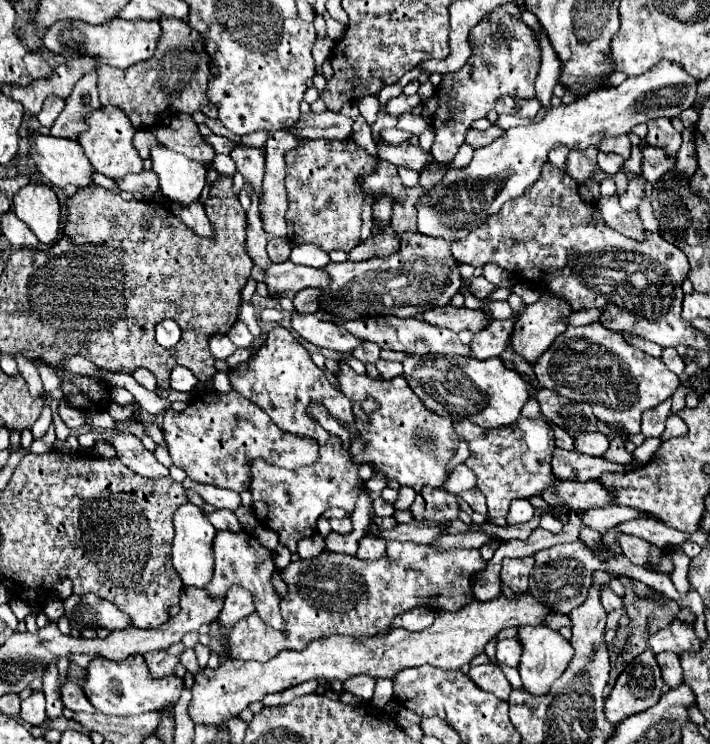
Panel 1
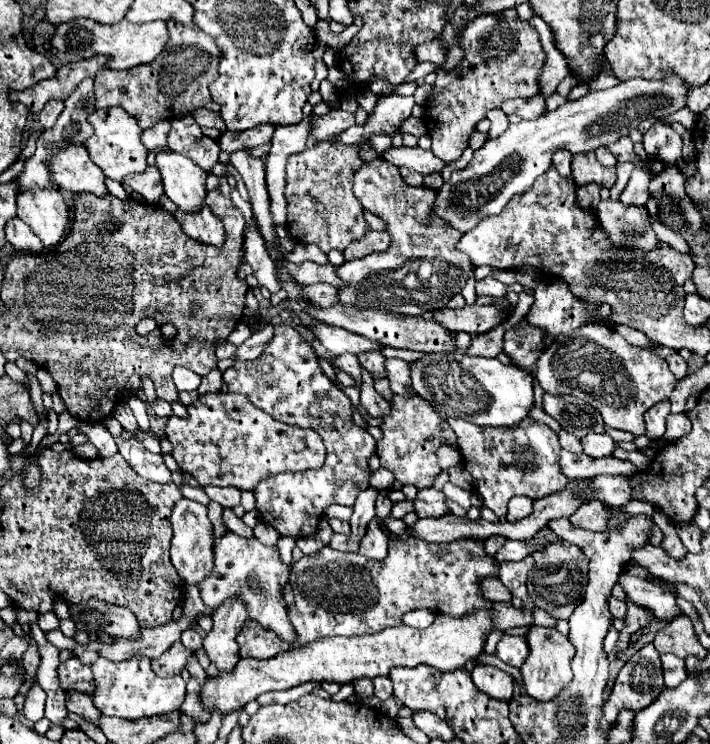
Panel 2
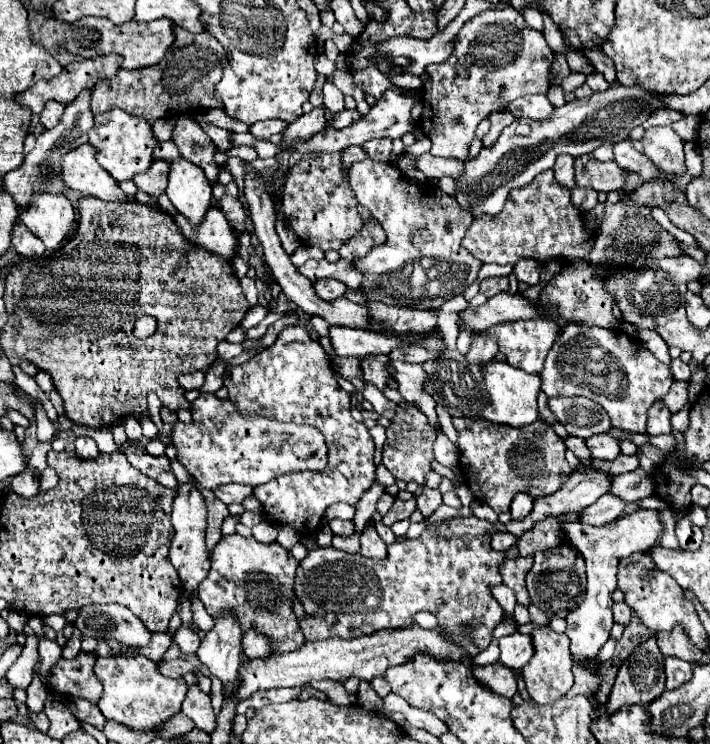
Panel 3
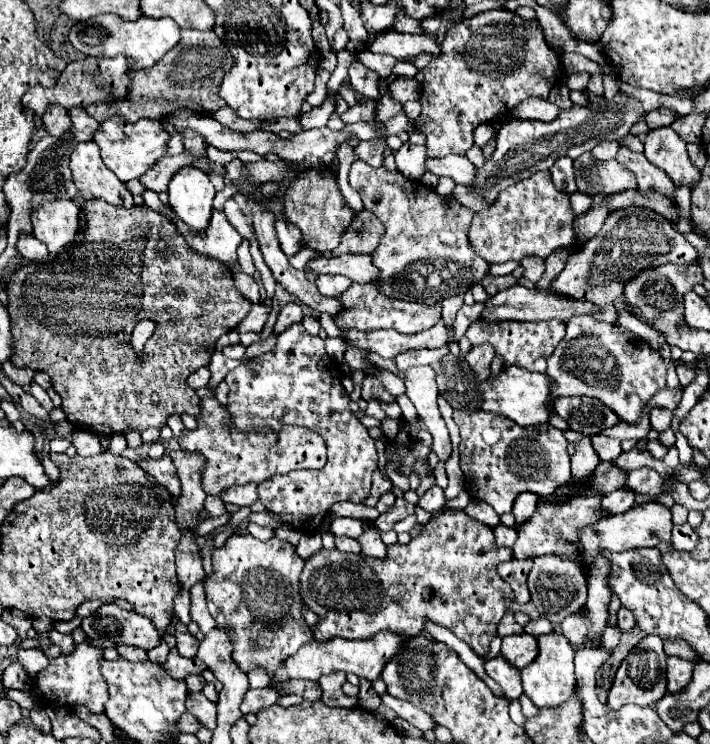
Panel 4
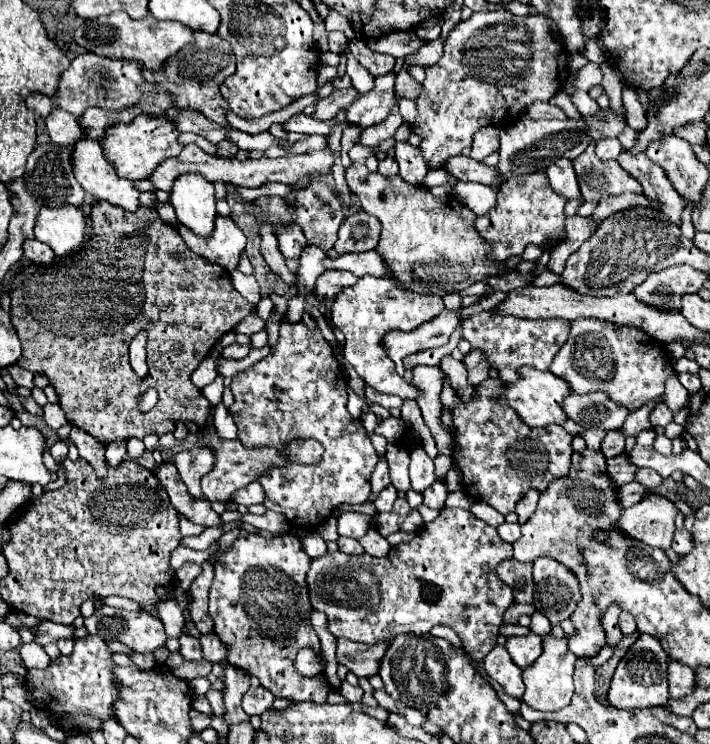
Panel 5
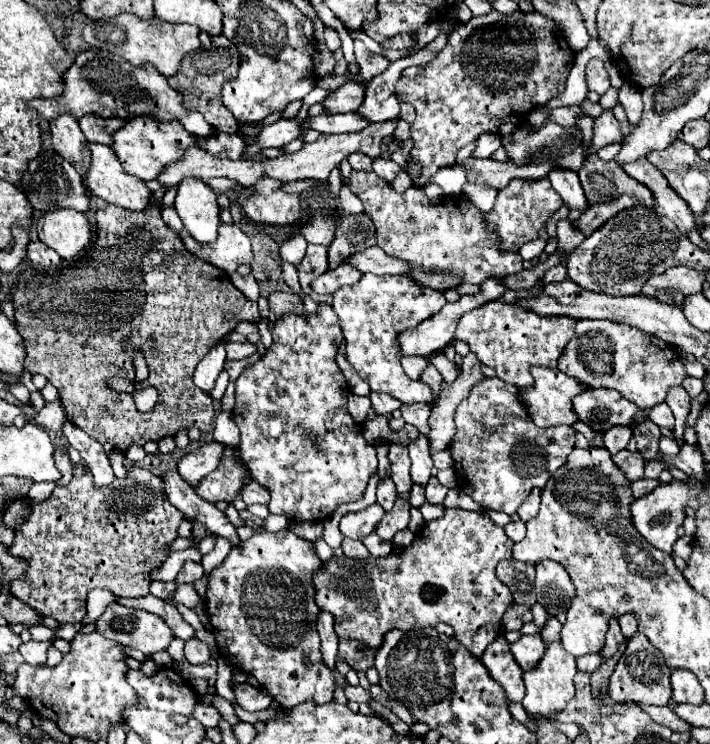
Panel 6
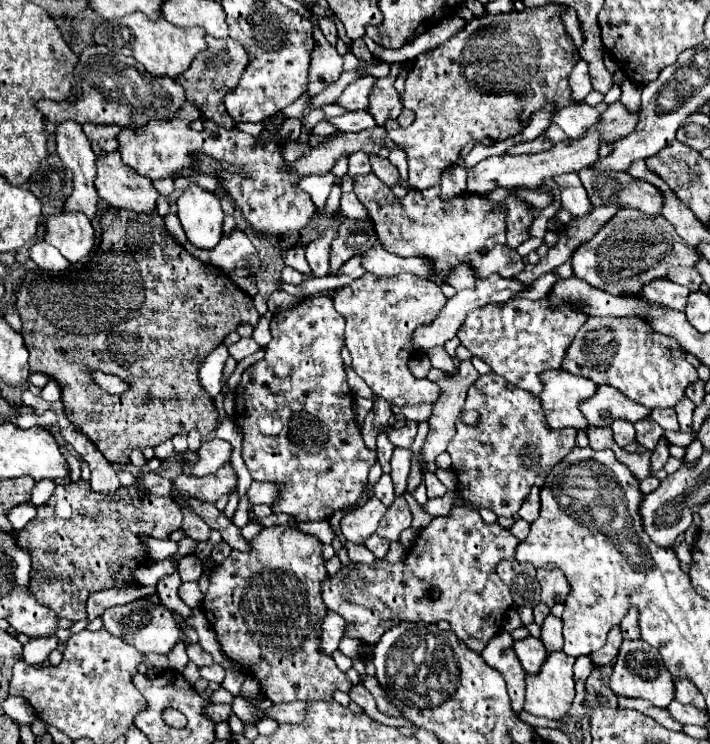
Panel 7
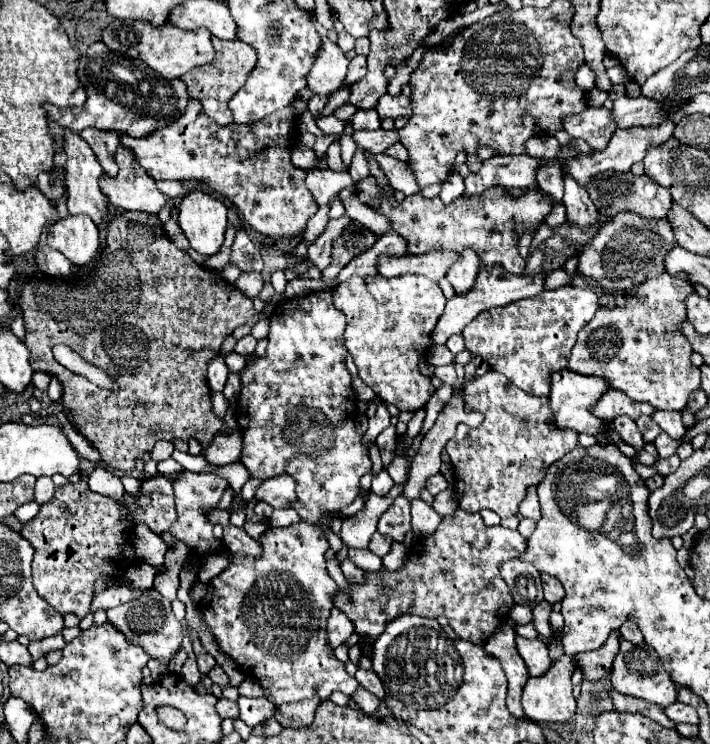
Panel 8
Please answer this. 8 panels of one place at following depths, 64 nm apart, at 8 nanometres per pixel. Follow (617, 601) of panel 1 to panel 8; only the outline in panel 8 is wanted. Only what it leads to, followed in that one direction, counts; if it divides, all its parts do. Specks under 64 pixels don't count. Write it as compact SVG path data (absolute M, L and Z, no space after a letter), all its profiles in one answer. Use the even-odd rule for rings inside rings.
M624 622L624 624L620 626L620 634L622 634L622 638L626 638L626 640L632 642L632 644L642 644L642 642L644 642L642 632L638 630L638 626L636 626L634 622Z

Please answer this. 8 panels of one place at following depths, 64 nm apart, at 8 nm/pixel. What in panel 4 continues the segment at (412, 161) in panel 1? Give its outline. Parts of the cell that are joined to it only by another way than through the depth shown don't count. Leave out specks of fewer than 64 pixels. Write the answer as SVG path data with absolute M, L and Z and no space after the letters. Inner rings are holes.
M448 154L444 158L426 158L428 172L434 172L438 176L448 176L456 184L472 184L476 182L476 166L460 154Z

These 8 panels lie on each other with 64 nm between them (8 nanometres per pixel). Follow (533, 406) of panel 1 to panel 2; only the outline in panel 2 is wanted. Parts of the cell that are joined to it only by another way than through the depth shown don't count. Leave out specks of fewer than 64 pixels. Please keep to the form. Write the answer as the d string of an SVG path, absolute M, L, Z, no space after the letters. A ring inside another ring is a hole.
M535 405L534 408L530 410L530 417L537 422L541 422L548 425L556 433L558 433L561 430L561 426L556 420L554 420L552 417L546 414L541 408L538 408Z

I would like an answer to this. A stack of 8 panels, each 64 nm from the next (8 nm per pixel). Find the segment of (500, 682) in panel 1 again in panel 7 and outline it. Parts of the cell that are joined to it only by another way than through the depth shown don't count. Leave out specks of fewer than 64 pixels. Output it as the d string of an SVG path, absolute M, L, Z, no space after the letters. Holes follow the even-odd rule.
M502 630L498 632L484 648L482 658L496 670L502 672L506 684L508 684L508 694L510 694L510 702L512 702L512 710L518 714L522 710L522 702L524 702L524 678L526 672L514 652L514 640L510 636L510 632Z

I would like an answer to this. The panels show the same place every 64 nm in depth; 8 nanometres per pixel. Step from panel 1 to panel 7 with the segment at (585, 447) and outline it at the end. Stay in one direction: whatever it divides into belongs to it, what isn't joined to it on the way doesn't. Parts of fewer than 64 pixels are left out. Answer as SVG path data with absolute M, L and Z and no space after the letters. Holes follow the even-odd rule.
M614 420L612 422L612 432L614 432L614 440L618 442L618 446L626 446L626 444L634 444L636 442L636 430L634 424L630 424L628 420Z

